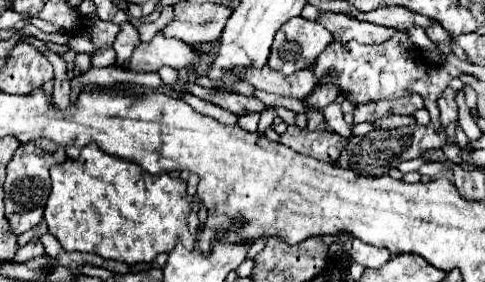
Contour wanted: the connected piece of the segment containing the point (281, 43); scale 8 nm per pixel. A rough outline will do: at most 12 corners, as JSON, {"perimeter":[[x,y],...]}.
{"perimeter":[[290,18],[276,32],[268,66],[294,74],[334,38],[320,22]]}

